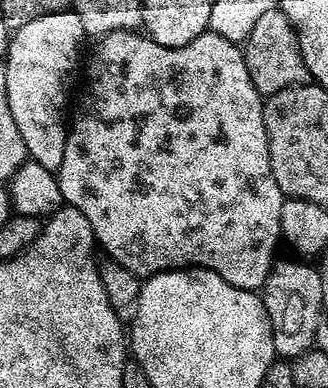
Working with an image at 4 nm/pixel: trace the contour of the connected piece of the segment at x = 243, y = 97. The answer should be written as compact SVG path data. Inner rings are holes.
M210 29L202 31L197 37L193 37L193 41L189 41L189 45L181 45L180 47L166 47L165 45L157 45L157 41L153 41L146 34L134 31L110 31L108 35L102 36L98 40L99 43L91 51L91 56L86 56L85 67L87 63L87 80L83 83L83 96L79 99L79 104L74 104L73 110L69 115L69 126L67 128L67 140L65 141L65 157L61 157L61 165L57 172L59 182L59 191L63 197L63 202L68 207L76 207L81 213L85 213L85 221L89 221L89 225L95 234L96 244L101 248L108 260L113 263L125 265L125 269L129 269L129 273L140 277L150 277L152 275L160 275L163 271L181 271L184 269L202 269L205 271L216 271L221 277L225 277L225 281L229 281L229 285L237 285L237 289L245 289L246 291L258 292L265 280L269 277L273 264L276 262L275 246L280 246L281 236L281 205L285 198L281 188L277 185L277 181L271 175L271 162L269 161L269 141L265 133L265 121L263 120L263 100L264 96L253 85L253 81L249 77L249 69L245 65L245 57L243 56L242 46L233 41L229 41L225 37L221 37L216 31Z

